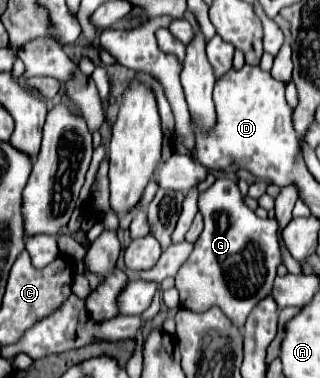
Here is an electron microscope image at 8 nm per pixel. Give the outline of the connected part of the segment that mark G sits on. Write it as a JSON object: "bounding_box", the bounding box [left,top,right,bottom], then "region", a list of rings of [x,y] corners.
{"bounding_box":[176,178,280,326],"region":[[[218,178],[198,198],[204,230],[194,242],[194,250],[176,274],[180,304],[194,312],[218,306],[234,326],[244,326],[250,310],[270,294],[280,264],[276,228],[278,222],[258,218],[246,204],[234,180]]]}

